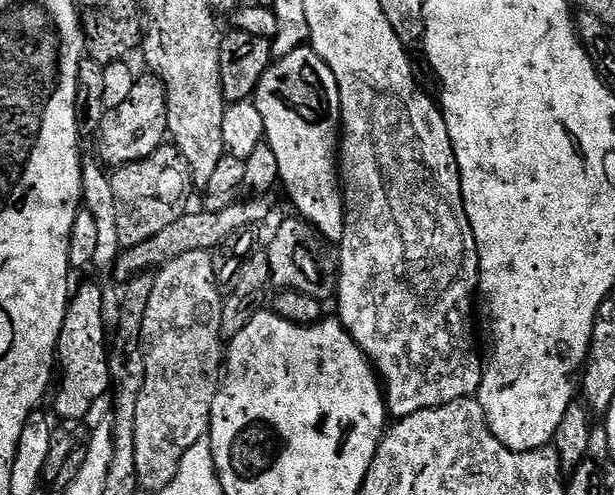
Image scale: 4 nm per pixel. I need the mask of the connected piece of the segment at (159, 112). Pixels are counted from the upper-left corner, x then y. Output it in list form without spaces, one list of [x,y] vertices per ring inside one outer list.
[[[137,76],[130,96],[118,107],[107,110],[100,132],[95,134],[99,160],[112,167],[123,167],[131,161],[141,161],[161,148],[168,137],[168,100],[166,87],[154,76]]]

